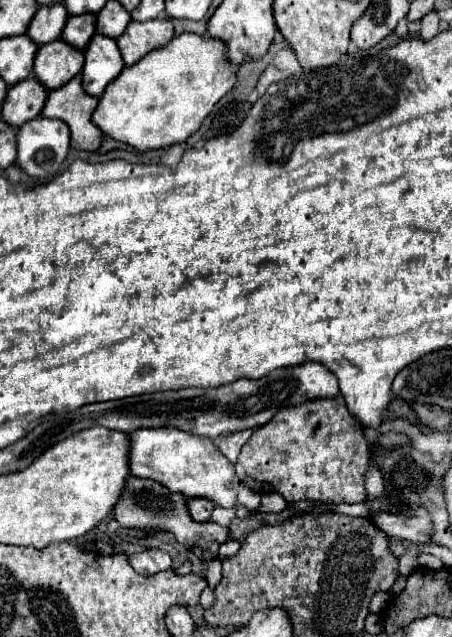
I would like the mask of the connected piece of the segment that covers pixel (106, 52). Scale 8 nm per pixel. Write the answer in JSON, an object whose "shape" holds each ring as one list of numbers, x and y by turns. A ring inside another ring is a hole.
{"shape":[[95,34,85,48,85,64,83,64,83,90,89,96,101,96,105,86,117,78,123,70,123,58,115,40]]}

